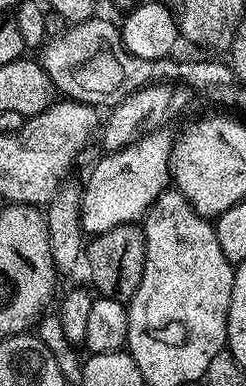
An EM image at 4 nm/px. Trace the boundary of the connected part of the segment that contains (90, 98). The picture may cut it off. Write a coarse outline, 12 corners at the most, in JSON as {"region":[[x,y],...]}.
{"region":[[95,17],[47,38],[40,62],[67,100],[113,108],[155,64]]}

